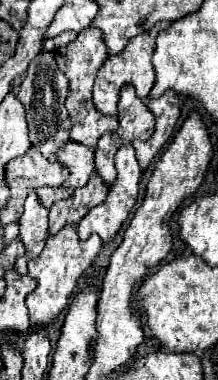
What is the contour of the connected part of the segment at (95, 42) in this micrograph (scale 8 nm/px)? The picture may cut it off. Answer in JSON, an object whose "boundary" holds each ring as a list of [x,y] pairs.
{"boundary":[[[86,27],[78,33],[76,41],[68,43],[66,47],[60,47],[54,51],[56,57],[56,65],[58,69],[68,77],[68,97],[66,97],[66,109],[70,115],[70,121],[74,123],[72,131],[70,131],[70,141],[74,143],[82,143],[88,147],[96,147],[98,139],[102,137],[102,133],[108,131],[116,131],[118,127],[118,119],[116,117],[104,117],[102,113],[96,113],[96,107],[92,103],[92,85],[96,79],[98,69],[104,65],[104,61],[108,59],[106,53],[106,45],[102,41],[102,33],[100,29],[94,27]]]}

